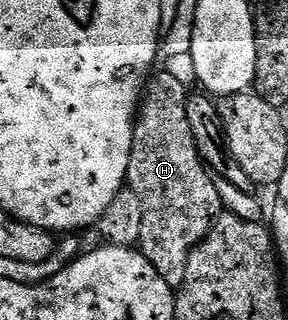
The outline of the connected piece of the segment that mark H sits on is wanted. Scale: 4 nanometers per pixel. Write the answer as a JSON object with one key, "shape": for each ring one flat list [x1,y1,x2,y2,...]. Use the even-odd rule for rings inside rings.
{"shape":[[163,69,156,70,144,83,135,116,135,132,129,157,126,186,137,193,141,209,141,237,137,247,143,252,149,265,168,287,175,289,185,277,187,258,191,250,211,232,213,214,211,215,211,183,207,180,207,171,199,160,199,151,195,148,193,124,189,121,187,100,189,87,181,84]]}

